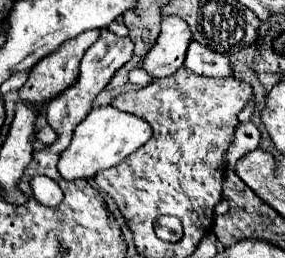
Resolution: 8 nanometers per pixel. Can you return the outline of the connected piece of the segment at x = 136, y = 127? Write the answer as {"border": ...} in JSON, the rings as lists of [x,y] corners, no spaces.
{"border":[[[113,106],[95,108],[75,128],[71,144],[61,152],[57,170],[59,170],[61,178],[67,182],[91,180],[97,172],[119,164],[123,158],[127,158],[131,152],[135,152],[139,146],[143,146],[149,138],[151,138],[151,128],[149,128],[149,124],[145,124],[145,120],[119,112]]]}

